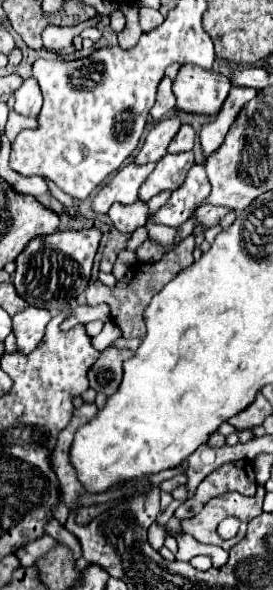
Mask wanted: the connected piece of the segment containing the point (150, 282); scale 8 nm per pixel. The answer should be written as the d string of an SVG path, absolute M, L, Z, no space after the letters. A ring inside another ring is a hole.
M193 236L185 238L173 252L165 254L163 260L159 260L159 264L143 264L137 262L127 270L127 276L123 280L117 280L113 288L101 284L99 280L89 284L85 290L87 296L87 304L90 306L98 304L107 304L113 322L119 326L121 336L123 338L143 338L145 336L145 322L143 322L143 310L149 306L151 298L171 280L175 278L183 268L187 268L193 262L193 248L195 248L195 240Z

